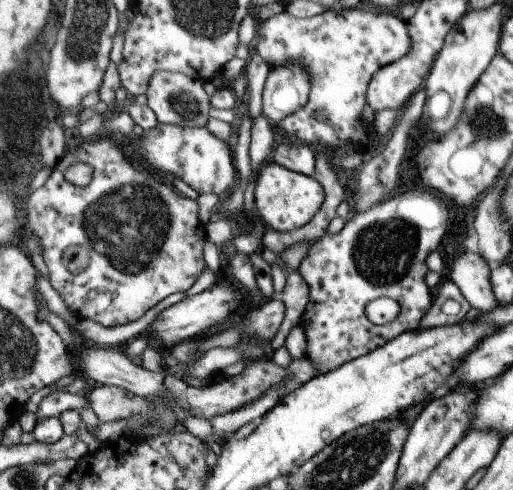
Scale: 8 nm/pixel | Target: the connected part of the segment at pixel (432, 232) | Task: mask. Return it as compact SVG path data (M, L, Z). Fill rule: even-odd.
M427 189L410 190L401 193L398 196L392 196L390 199L384 200L384 202L380 202L380 204L376 204L376 206L372 206L368 212L354 215L350 221L345 223L345 227L339 233L325 234L320 242L316 242L316 244L313 244L310 247L298 269L304 280L308 282L311 292L310 302L308 303L304 316L302 316L300 322L304 327L309 342L307 346L307 357L312 359L312 362L316 365L319 372L318 375L327 375L329 372L342 367L343 364L350 363L354 359L359 359L361 356L367 355L377 348L383 347L387 342L394 340L397 336L402 335L406 331L415 331L416 329L421 328L424 314L432 308L432 304L434 303L434 300L432 299L432 290L430 290L430 286L426 284L426 274L428 274L426 258L428 258L428 255L432 254L434 250L440 248L440 244L442 244L442 240L444 240L444 236L446 236L446 232L448 232L448 224L446 224L448 218L450 218L450 216L448 216L448 208L446 208L446 204L444 204L442 198L438 198L436 194L428 192ZM384 297L393 298L400 304L400 316L398 316L392 324L375 325L370 318L368 318L367 306L377 298Z

